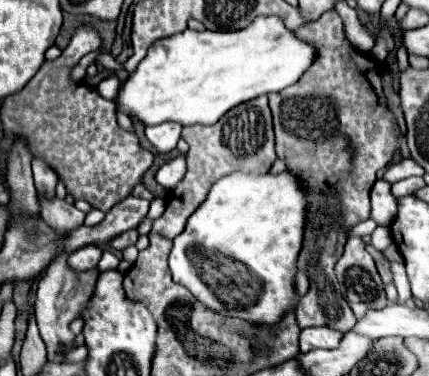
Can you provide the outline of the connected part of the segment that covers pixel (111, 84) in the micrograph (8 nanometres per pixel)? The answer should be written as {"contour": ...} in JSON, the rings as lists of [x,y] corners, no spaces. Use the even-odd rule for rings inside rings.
{"contour":[[[110,75],[110,77],[106,77],[104,81],[100,81],[96,89],[98,89],[98,93],[100,93],[104,99],[114,99],[116,93],[118,93],[118,87],[120,87],[118,77],[116,77],[116,75]]]}

